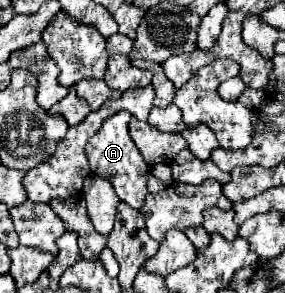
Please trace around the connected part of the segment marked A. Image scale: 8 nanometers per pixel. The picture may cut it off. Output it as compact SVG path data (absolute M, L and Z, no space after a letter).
M117 112L103 122L99 132L87 142L85 154L89 158L89 168L93 174L109 180L119 196L121 202L127 202L133 208L141 208L147 196L147 172L149 166L145 164L141 152L137 150L135 142L129 136L129 112Z

